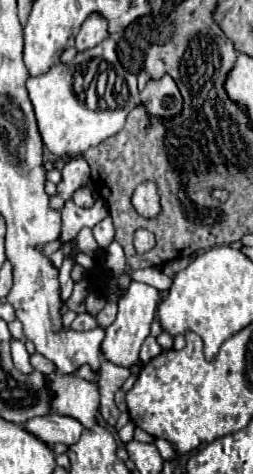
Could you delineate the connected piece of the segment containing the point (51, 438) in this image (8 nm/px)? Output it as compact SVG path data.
M47 414L47 416L37 416L31 418L23 424L27 432L33 432L41 442L45 444L75 444L79 440L79 434L83 432L83 426L69 416L59 416L59 414Z

